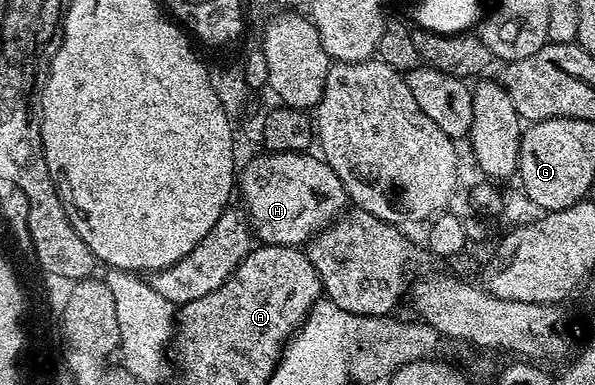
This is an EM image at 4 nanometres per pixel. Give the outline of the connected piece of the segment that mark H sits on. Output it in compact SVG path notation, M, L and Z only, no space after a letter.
M260 152L239 171L238 198L244 201L242 209L253 235L265 246L303 247L319 230L332 225L349 205L346 188L334 168L312 152Z

